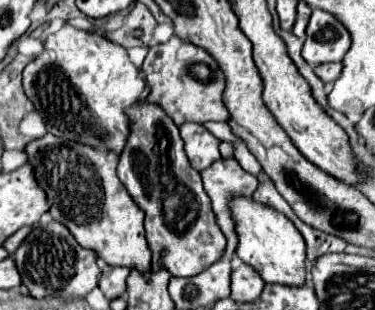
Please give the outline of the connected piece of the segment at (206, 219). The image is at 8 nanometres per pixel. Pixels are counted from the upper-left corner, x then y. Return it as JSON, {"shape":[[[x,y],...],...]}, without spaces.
{"shape":[[[142,100],[140,104],[134,104],[128,110],[128,116],[132,120],[132,134],[128,138],[128,144],[120,156],[118,164],[118,178],[126,186],[128,194],[136,202],[140,210],[144,210],[144,226],[146,226],[146,240],[152,250],[152,270],[168,270],[172,276],[180,278],[192,278],[204,268],[212,266],[224,256],[226,250],[226,238],[216,222],[216,216],[210,208],[210,198],[202,188],[202,178],[196,170],[190,168],[190,162],[184,152],[184,144],[178,132],[178,126],[164,116],[162,108],[156,108],[154,104],[148,104]]]}

